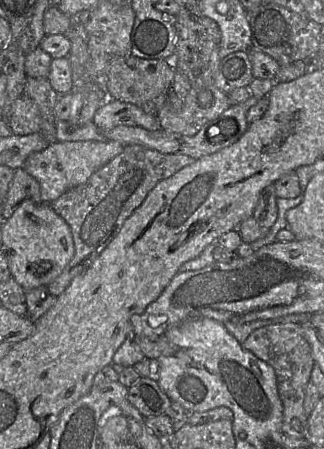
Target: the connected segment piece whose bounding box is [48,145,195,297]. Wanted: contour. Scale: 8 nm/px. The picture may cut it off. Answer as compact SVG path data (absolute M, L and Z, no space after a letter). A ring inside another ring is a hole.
M139 145L125 146L119 155L94 172L85 183L66 191L51 202L50 206L71 229L74 255L62 273L48 285L49 294L59 296L74 277L91 266L156 184L194 161L194 158L187 155L163 154Z

